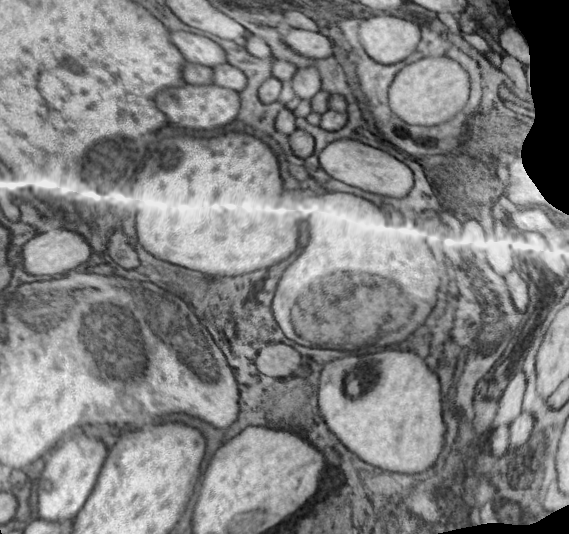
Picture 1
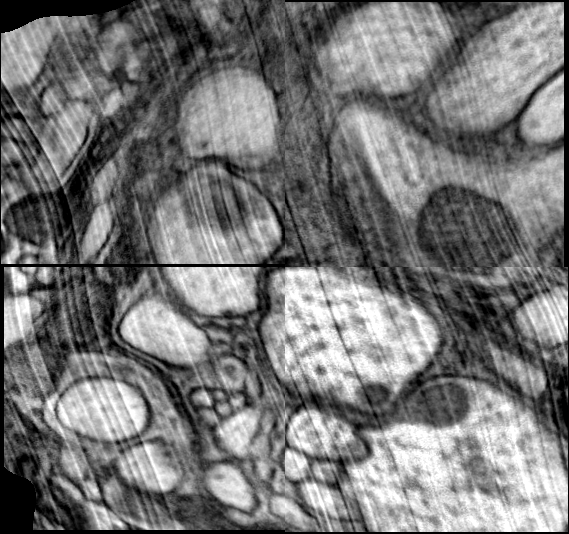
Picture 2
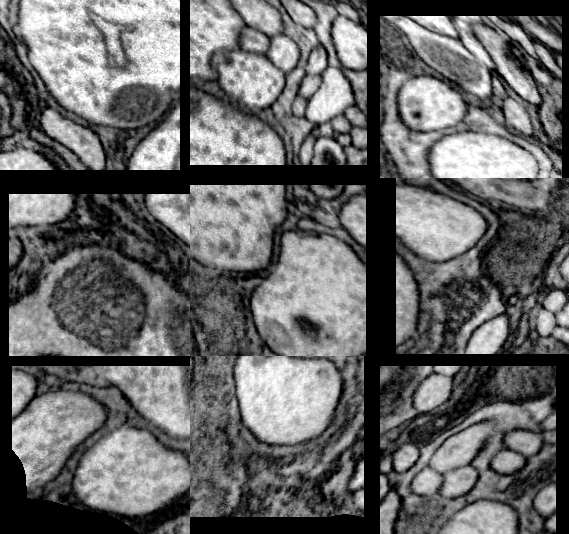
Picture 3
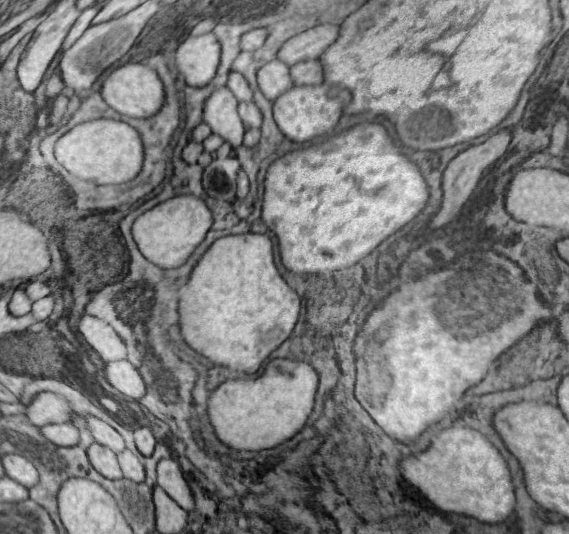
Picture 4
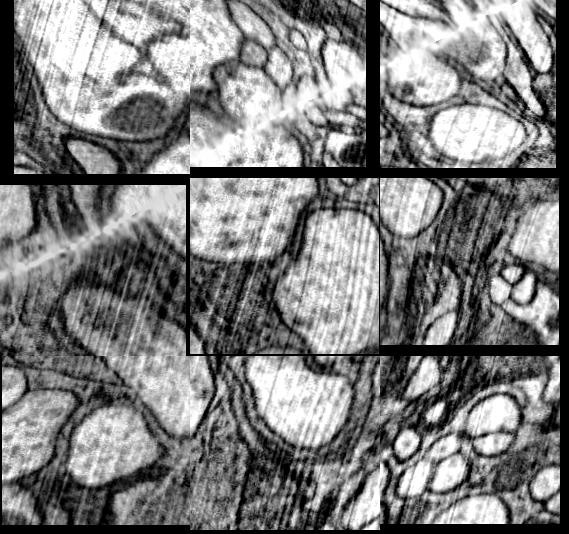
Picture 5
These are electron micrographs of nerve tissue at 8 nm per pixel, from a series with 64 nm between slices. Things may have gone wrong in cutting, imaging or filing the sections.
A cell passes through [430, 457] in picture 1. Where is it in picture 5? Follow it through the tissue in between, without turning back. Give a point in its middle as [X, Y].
[308, 410]

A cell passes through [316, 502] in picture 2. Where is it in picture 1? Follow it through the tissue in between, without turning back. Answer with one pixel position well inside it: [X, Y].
[202, 50]

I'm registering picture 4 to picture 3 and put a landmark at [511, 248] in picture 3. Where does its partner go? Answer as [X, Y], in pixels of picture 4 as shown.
[103, 246]

